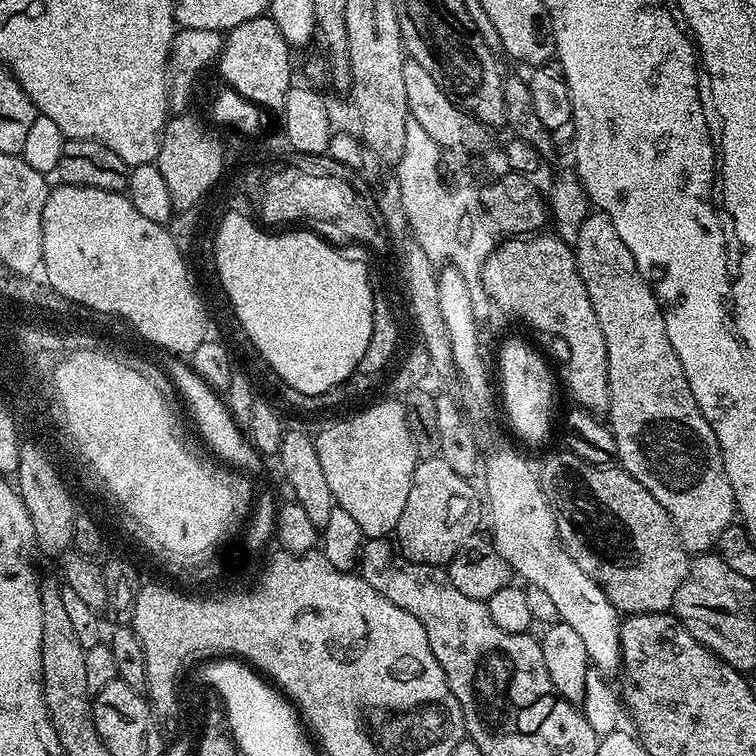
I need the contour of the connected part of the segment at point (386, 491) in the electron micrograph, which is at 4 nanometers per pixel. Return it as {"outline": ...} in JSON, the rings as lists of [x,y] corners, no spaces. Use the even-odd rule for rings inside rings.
{"outline":[[[389,399],[372,404],[365,412],[348,416],[314,436],[318,462],[322,462],[335,507],[351,514],[368,538],[388,538],[395,533],[418,463],[404,405],[399,399]]]}

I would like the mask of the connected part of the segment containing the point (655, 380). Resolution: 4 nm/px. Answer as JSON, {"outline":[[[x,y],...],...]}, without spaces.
{"outline":[[[589,211],[578,230],[574,251],[578,274],[586,286],[586,294],[590,294],[590,306],[594,306],[594,318],[598,318],[602,338],[606,338],[610,386],[606,420],[618,446],[616,459],[619,467],[658,498],[666,514],[670,514],[678,538],[689,554],[707,553],[719,545],[722,534],[737,519],[736,499],[718,438],[710,422],[706,422],[698,402],[694,402],[690,382],[686,382],[686,370],[682,370],[682,362],[678,362],[678,354],[674,354],[674,346],[670,346],[664,309],[656,301],[646,278],[642,278],[634,254],[626,250],[626,242],[622,242],[618,230],[614,230],[614,222],[610,222],[605,212]]]}

